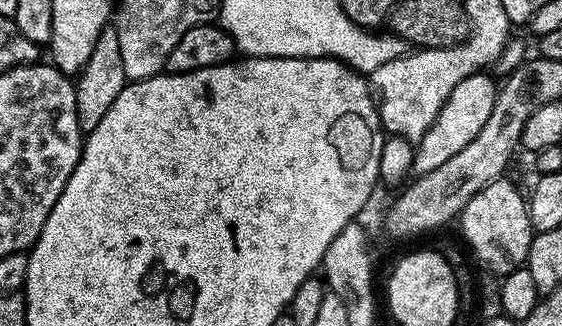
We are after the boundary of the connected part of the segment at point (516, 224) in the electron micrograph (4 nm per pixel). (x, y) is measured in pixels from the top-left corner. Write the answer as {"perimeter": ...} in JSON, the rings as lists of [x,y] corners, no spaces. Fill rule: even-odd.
{"perimeter":[[[502,176],[494,180],[491,184],[487,184],[487,188],[483,188],[479,192],[475,192],[475,196],[471,196],[471,200],[461,210],[459,215],[459,223],[461,222],[461,234],[465,237],[464,245],[471,251],[472,257],[482,262],[489,270],[494,270],[497,276],[504,276],[524,267],[529,261],[529,249],[533,243],[533,235],[535,233],[531,220],[529,219],[529,203],[524,193],[520,194],[511,183],[508,177]]]}

